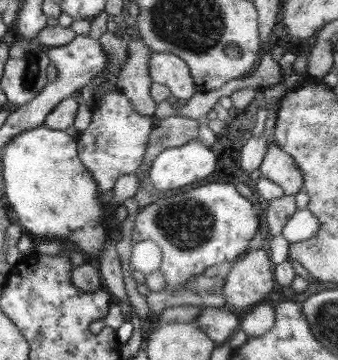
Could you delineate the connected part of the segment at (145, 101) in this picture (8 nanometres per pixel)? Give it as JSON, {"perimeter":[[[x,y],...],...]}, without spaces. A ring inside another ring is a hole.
{"perimeter":[[[128,39],[127,59],[117,72],[117,90],[129,98],[135,114],[151,118],[155,113],[156,103],[151,98],[148,64],[151,54],[145,42]]]}

